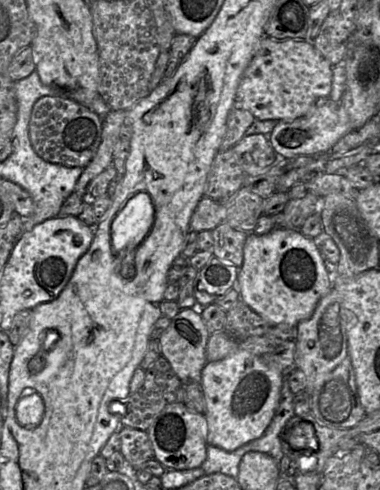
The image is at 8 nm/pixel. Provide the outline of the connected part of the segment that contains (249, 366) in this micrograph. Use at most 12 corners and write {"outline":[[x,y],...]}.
{"outline":[[239,347],[207,362],[200,386],[207,443],[260,438],[283,375]]}

